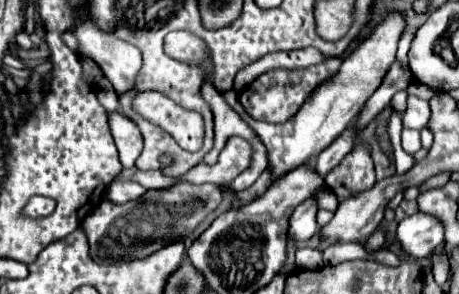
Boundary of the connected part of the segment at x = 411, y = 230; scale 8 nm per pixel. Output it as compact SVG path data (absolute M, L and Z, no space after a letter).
M414 213L398 223L394 241L398 241L404 253L412 257L428 257L442 245L440 221L432 219L432 215Z

